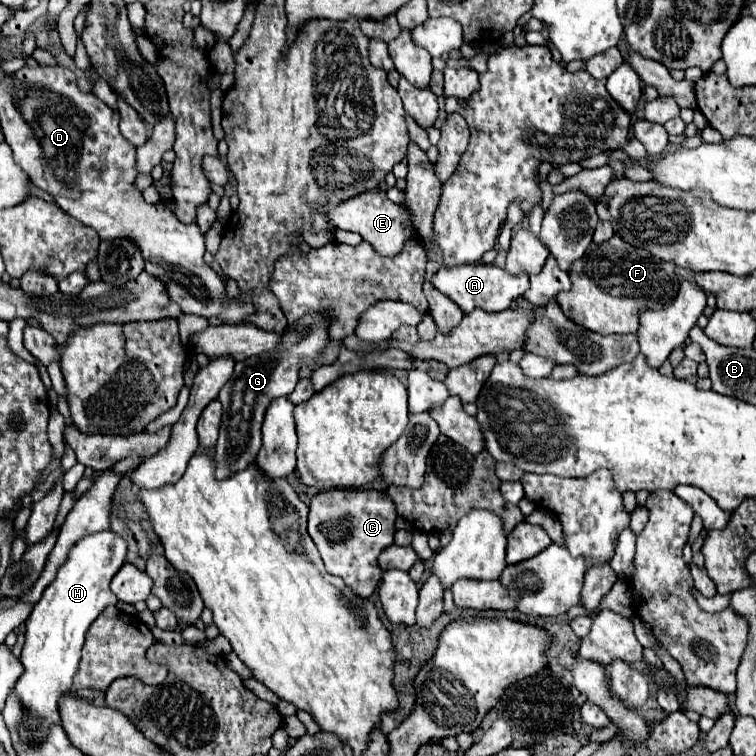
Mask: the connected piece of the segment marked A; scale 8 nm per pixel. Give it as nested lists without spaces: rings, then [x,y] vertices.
[[[473,263],[473,265],[459,265],[459,267],[443,267],[433,277],[433,285],[447,293],[465,313],[471,313],[473,309],[485,309],[485,311],[505,311],[511,301],[519,295],[523,295],[529,289],[529,275],[519,273],[511,275],[507,269],[501,269],[497,265],[485,265],[485,263]]]

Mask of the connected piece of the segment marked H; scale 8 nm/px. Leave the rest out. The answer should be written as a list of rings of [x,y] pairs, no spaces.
[[[107,529],[85,535],[73,545],[67,561],[59,567],[57,577],[47,585],[39,603],[33,607],[19,657],[25,671],[15,683],[15,693],[29,711],[29,719],[21,723],[19,729],[19,735],[25,741],[41,741],[47,737],[49,727],[59,723],[59,697],[71,691],[71,681],[79,667],[81,647],[85,643],[85,631],[107,605],[117,605],[119,601],[109,589],[109,583],[125,563],[125,555],[127,541],[119,533]]]

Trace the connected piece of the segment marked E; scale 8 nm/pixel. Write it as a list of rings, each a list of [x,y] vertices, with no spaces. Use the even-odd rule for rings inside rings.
[[[373,189],[373,191],[365,191],[359,193],[347,201],[341,203],[325,203],[325,205],[317,205],[317,211],[337,229],[343,231],[353,231],[359,233],[367,243],[373,245],[373,249],[377,249],[381,255],[395,255],[399,249],[403,249],[403,243],[411,237],[415,237],[415,229],[411,225],[411,221],[407,219],[407,213],[403,211],[403,207],[391,203],[385,195],[385,191],[381,189]]]

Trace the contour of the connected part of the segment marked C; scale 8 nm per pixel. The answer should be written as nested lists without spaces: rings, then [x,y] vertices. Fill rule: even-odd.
[[[333,489],[319,493],[309,505],[309,535],[319,549],[325,571],[337,575],[359,597],[369,599],[383,575],[377,557],[393,543],[395,503],[375,489]]]

